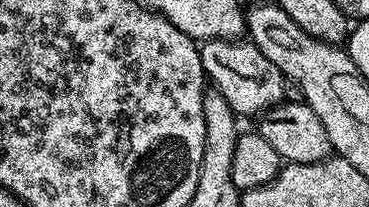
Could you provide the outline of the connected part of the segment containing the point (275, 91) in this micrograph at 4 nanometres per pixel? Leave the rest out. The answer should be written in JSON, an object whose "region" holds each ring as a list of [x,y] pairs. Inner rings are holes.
{"region":[[[247,39],[202,42],[199,58],[206,80],[213,84],[214,92],[220,93],[229,107],[240,118],[262,115],[285,97],[285,78],[273,62],[265,59],[261,51]]]}

